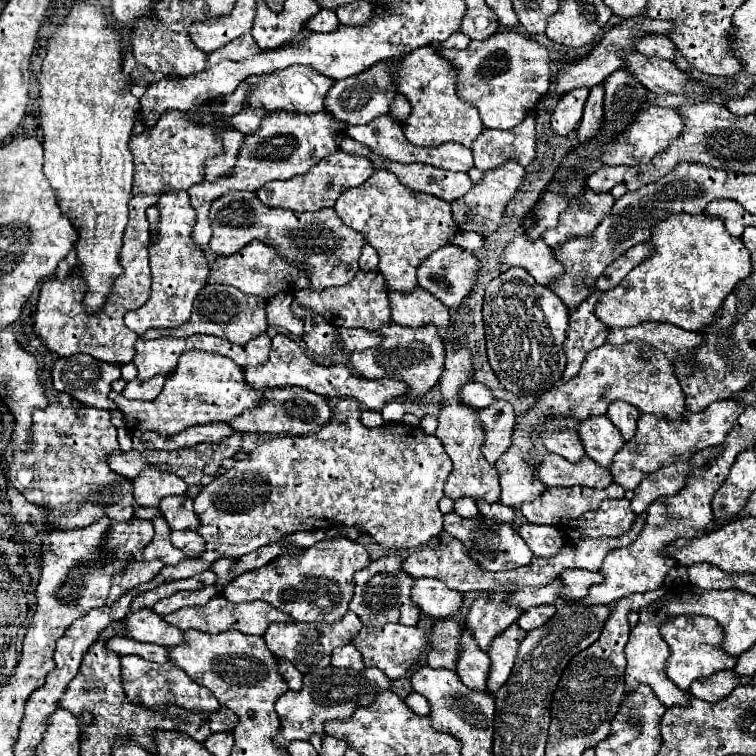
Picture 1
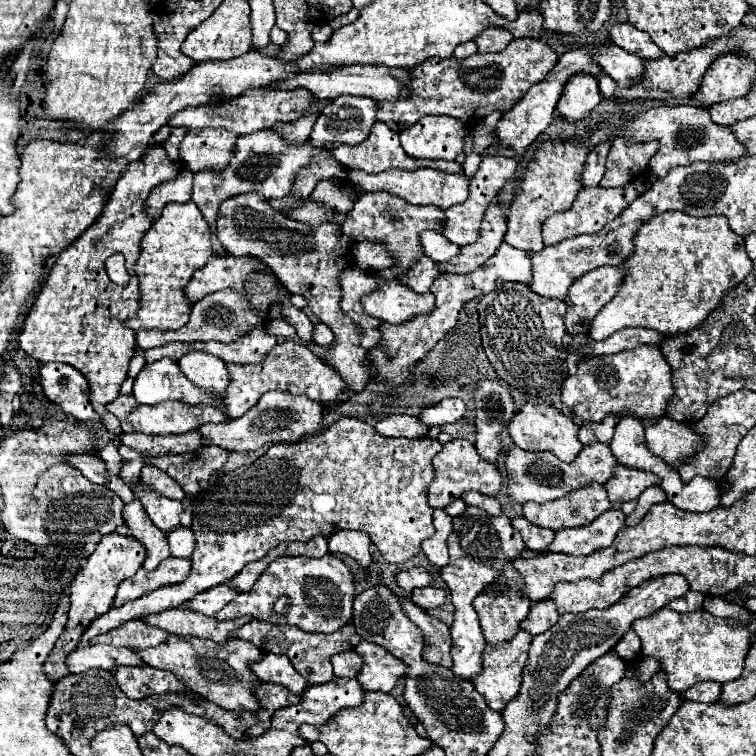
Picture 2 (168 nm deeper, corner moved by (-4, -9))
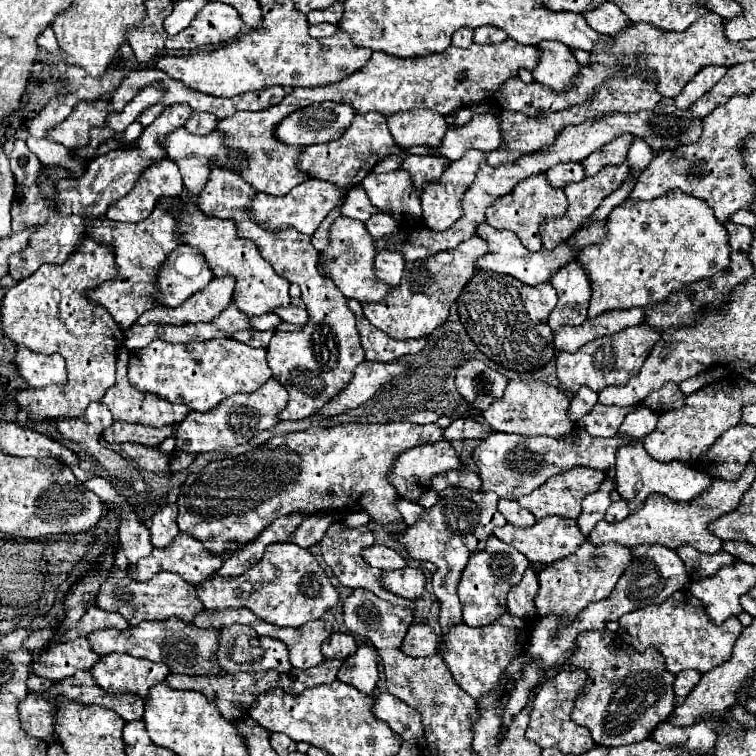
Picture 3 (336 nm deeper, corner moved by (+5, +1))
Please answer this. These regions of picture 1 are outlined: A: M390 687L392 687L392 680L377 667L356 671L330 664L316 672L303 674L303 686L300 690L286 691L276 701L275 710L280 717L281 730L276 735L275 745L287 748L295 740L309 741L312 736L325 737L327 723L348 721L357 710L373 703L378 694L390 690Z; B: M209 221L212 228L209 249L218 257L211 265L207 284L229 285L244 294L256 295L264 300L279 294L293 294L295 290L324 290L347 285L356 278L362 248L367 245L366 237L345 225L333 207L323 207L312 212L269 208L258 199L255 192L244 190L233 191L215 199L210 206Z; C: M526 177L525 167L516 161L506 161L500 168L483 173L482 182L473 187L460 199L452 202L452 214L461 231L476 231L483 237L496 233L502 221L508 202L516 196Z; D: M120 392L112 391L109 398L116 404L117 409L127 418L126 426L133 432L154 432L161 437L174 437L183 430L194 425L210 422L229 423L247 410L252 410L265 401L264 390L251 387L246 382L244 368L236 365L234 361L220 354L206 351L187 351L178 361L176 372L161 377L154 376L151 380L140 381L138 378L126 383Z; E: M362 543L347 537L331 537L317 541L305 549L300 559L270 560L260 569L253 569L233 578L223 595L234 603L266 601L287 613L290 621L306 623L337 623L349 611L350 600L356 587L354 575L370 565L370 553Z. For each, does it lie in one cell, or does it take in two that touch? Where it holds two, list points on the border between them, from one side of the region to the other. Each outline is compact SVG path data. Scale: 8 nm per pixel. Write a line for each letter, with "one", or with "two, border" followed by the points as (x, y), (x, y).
A: one
B: two, border (218, 257), (236, 252), (252, 239), (261, 240), (300, 267), (306, 273), (311, 287)
C: one
D: two, border (163, 378), (160, 391), (152, 400), (130, 399), (120, 392)
E: one

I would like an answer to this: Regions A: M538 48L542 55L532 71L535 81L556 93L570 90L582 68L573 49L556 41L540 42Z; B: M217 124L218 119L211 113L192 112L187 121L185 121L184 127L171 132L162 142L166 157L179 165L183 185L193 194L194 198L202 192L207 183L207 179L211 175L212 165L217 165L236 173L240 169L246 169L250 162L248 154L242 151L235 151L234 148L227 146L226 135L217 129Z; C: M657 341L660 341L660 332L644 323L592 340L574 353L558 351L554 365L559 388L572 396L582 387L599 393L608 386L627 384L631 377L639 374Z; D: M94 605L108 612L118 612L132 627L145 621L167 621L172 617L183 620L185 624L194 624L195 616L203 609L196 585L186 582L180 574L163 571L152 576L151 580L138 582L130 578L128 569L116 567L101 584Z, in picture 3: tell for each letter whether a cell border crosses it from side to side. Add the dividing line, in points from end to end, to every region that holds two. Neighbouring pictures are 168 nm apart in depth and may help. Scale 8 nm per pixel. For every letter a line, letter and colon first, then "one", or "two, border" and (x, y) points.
A: one
B: two, border (184, 126), (189, 132), (200, 135), (205, 135), (216, 129)
C: one
D: one

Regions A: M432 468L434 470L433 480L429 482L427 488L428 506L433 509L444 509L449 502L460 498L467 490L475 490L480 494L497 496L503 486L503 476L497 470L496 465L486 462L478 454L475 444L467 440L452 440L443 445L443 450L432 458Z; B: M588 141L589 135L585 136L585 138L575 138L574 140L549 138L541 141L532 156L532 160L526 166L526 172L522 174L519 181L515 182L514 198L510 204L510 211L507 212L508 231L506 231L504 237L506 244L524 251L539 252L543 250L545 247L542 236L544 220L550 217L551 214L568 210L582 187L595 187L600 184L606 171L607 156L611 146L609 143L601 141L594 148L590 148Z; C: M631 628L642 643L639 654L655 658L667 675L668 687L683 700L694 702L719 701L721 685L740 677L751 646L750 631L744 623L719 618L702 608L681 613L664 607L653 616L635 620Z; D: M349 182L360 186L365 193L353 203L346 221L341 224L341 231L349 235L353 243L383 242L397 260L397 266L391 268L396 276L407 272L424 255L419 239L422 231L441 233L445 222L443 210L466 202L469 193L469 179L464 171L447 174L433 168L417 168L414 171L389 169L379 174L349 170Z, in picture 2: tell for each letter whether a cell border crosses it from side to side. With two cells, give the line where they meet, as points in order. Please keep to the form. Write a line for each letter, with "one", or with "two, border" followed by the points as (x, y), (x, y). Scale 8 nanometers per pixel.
A: one
B: two, border (590, 148), (583, 162), (579, 178), (583, 186)
C: two, border (721, 684), (713, 680), (700, 681), (693, 683), (681, 695)
D: two, border (365, 192), (389, 192), (409, 204), (431, 204), (442, 210)

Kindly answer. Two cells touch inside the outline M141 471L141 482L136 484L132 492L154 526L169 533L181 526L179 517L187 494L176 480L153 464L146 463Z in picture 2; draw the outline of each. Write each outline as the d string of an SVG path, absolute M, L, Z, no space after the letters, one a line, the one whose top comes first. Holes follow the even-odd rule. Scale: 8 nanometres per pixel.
M146 463L141 471L141 483L153 488L158 494L178 501L183 501L184 496L187 495L176 480L153 464Z
M140 481L132 489L132 492L134 492L137 501L144 507L145 514L148 515L157 529L169 533L177 526L181 526L179 517L183 512L183 501L166 498L166 496L158 494L153 488Z

